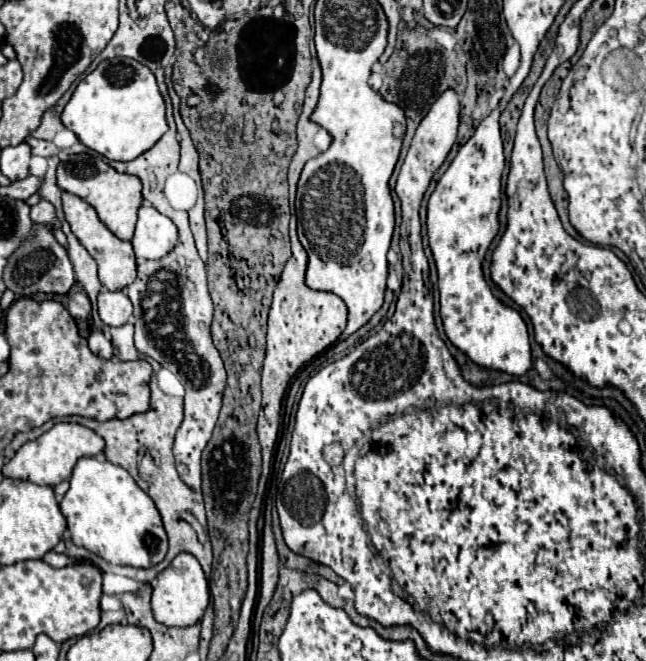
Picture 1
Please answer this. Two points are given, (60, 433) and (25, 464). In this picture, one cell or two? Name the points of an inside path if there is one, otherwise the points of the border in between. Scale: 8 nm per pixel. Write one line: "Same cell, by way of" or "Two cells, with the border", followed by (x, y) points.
Same cell, by way of (30, 463)

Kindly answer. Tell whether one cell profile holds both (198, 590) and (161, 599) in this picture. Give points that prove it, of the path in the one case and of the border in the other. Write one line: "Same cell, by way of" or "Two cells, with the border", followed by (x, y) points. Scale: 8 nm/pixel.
Same cell, by way of (180, 595)

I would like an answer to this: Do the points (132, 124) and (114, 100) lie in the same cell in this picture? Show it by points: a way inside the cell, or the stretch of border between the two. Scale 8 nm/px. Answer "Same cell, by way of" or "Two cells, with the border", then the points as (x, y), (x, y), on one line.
Same cell, by way of (121, 117)

